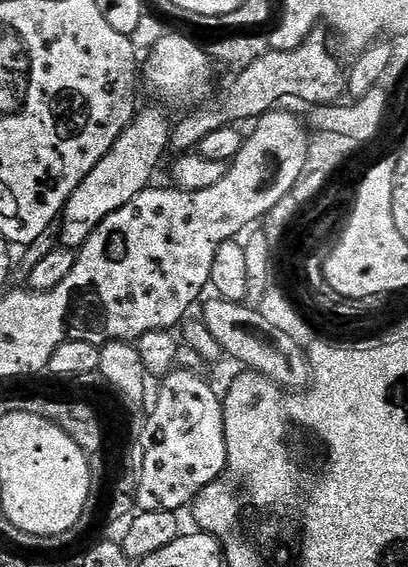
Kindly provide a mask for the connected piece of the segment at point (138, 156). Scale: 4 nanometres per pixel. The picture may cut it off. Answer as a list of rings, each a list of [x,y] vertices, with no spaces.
[[[142,107],[133,120],[119,134],[115,146],[75,186],[75,194],[71,194],[69,201],[65,203],[65,209],[61,211],[59,223],[61,226],[60,243],[66,248],[81,249],[91,238],[91,234],[101,225],[115,210],[127,206],[140,192],[145,191],[154,183],[153,175],[161,164],[161,159],[167,156],[169,138],[171,135],[171,120],[161,108]]]

